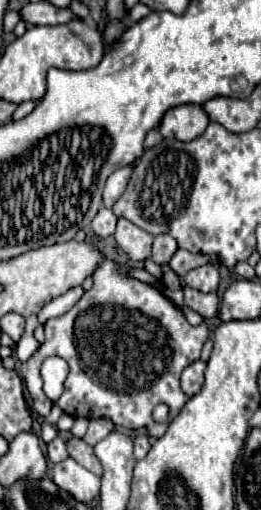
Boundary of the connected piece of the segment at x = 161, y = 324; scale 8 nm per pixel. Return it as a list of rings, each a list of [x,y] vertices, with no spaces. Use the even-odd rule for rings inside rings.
[[[103,260],[99,268],[93,272],[93,288],[87,290],[81,300],[63,316],[51,318],[45,322],[45,342],[39,350],[21,364],[21,378],[29,390],[33,400],[33,410],[47,418],[51,406],[57,404],[63,412],[71,416],[85,416],[85,418],[107,418],[113,420],[115,426],[139,430],[145,428],[149,436],[161,438],[167,432],[169,424],[157,424],[153,420],[153,408],[161,402],[169,406],[169,420],[173,420],[187,402],[185,392],[179,386],[179,376],[185,366],[195,362],[201,356],[201,348],[209,336],[205,324],[191,326],[183,312],[165,298],[165,294],[145,282],[127,278],[121,274],[119,264],[113,260]],[[49,356],[61,356],[69,364],[69,374],[65,380],[65,390],[59,400],[51,402],[43,392],[43,378],[39,374],[41,364]]]

